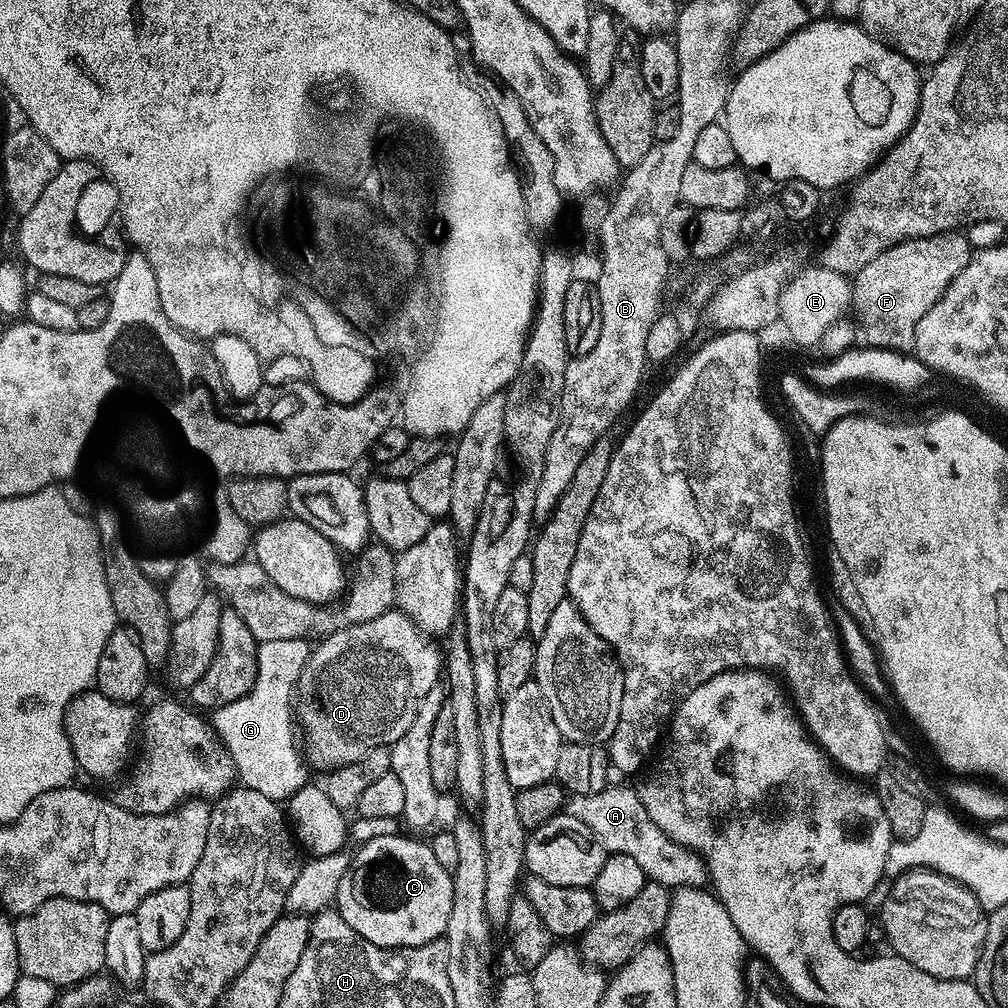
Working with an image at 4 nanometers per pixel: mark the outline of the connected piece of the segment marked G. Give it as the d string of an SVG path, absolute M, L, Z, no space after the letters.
M282 638L278 642L260 644L256 650L256 681L252 689L238 702L230 702L215 709L210 716L210 724L236 768L239 783L250 790L258 790L258 794L266 794L266 798L277 802L291 800L293 794L305 788L310 780L310 768L298 743L298 724L294 719L296 683L300 681L304 667L308 664L309 655L308 640Z

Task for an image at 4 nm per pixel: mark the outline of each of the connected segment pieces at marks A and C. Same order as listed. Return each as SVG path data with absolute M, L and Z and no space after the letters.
M609 786L598 794L585 796L569 795L566 800L567 815L578 818L582 826L586 826L602 845L605 853L626 854L626 858L634 858L638 866L642 866L645 877L651 883L661 884L663 888L704 888L709 883L708 867L701 860L699 852L694 852L674 842L646 814L646 806L642 806L639 791L633 788L615 788Z
M405 834L395 836L379 836L363 841L360 848L351 857L346 874L338 886L338 894L334 901L340 917L366 942L374 942L374 946L383 948L417 948L428 944L431 940L443 937L446 922L450 918L454 890L452 889L452 873L442 870L441 864L434 858L431 843L411 840Z

